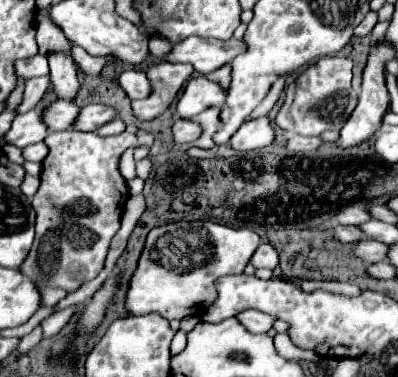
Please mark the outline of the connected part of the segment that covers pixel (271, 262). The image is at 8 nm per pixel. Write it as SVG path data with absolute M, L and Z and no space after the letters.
M261 243L257 247L257 251L251 257L251 265L253 267L267 267L267 269L275 269L279 265L277 259L277 251L269 245L269 243Z

